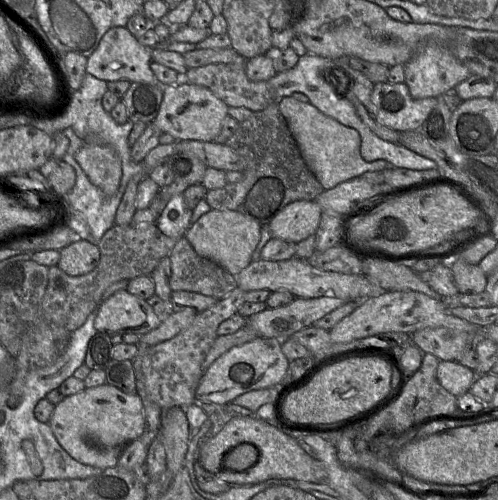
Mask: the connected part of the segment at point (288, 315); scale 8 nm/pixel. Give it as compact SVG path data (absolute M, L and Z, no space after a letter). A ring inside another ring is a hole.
M336 297L295 298L278 308L266 308L247 318L258 337L286 339L350 300Z

